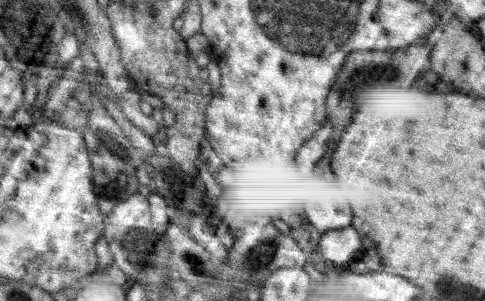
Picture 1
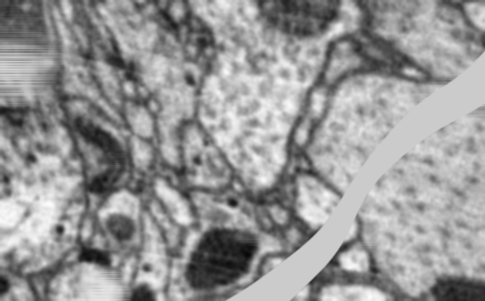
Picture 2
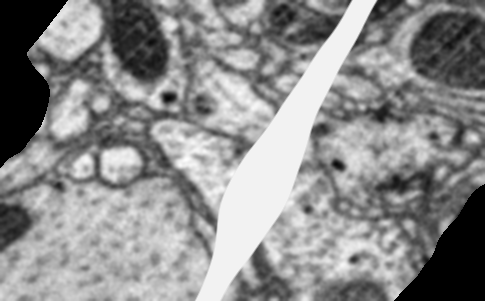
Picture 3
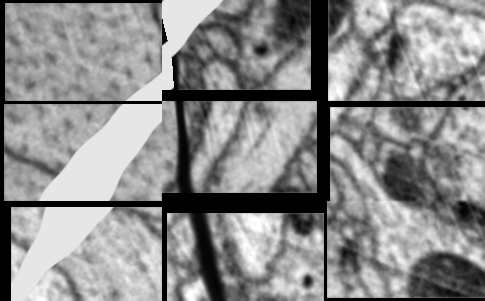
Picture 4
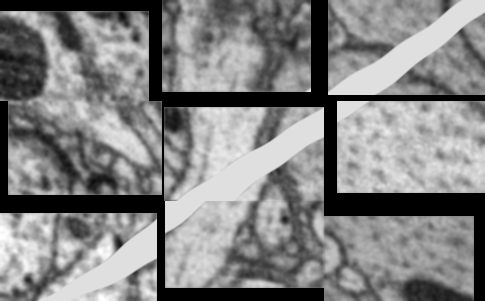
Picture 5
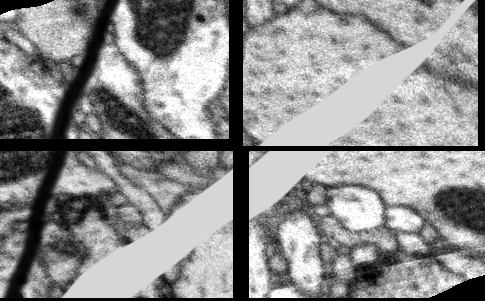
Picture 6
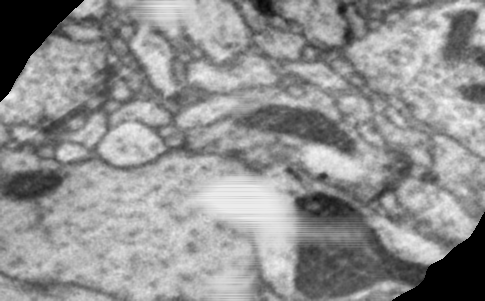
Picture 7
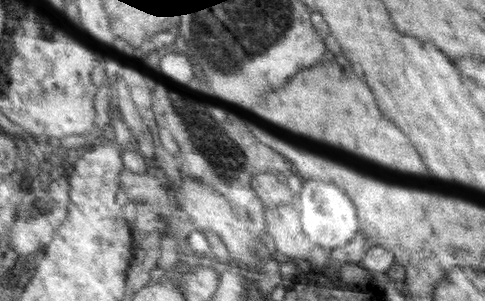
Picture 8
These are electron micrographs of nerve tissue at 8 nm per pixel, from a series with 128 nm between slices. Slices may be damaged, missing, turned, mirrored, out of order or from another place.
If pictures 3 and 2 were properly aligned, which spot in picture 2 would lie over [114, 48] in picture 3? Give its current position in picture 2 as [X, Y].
[225, 284]

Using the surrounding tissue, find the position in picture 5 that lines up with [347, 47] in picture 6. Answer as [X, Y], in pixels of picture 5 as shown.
[414, 114]

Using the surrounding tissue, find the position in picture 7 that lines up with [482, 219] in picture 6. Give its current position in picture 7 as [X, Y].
[6, 182]

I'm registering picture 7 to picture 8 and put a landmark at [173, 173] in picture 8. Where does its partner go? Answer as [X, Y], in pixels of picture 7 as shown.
[273, 71]

